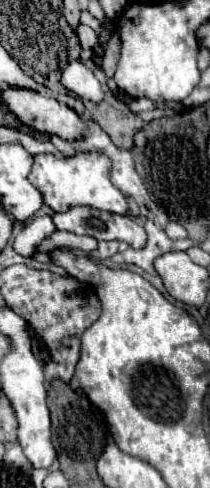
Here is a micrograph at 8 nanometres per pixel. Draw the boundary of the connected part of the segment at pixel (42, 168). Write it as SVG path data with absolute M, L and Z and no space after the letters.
M78 151L76 155L62 157L62 159L50 153L40 153L34 157L30 181L42 191L46 205L56 213L64 213L72 207L88 205L88 207L108 211L114 215L126 215L128 213L126 197L112 183L110 169L112 169L110 157L100 151Z

